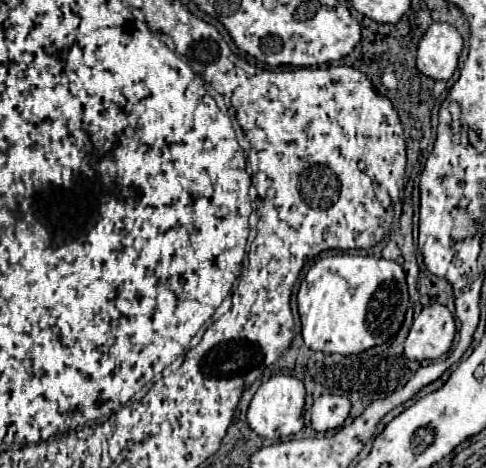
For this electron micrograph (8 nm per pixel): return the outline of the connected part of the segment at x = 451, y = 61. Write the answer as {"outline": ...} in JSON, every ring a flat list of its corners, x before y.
{"outline":[[433,23,419,43,417,69,435,81,447,81,457,69,461,49,463,39,455,27]]}

